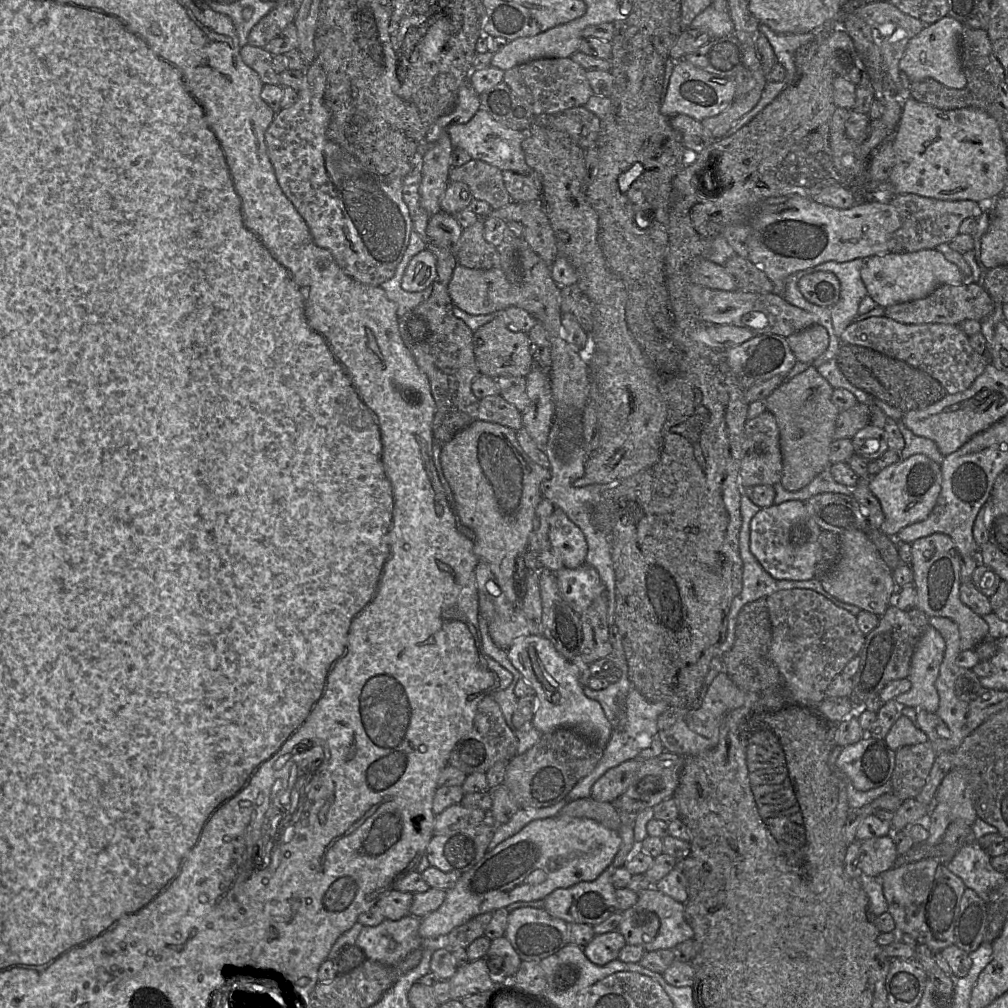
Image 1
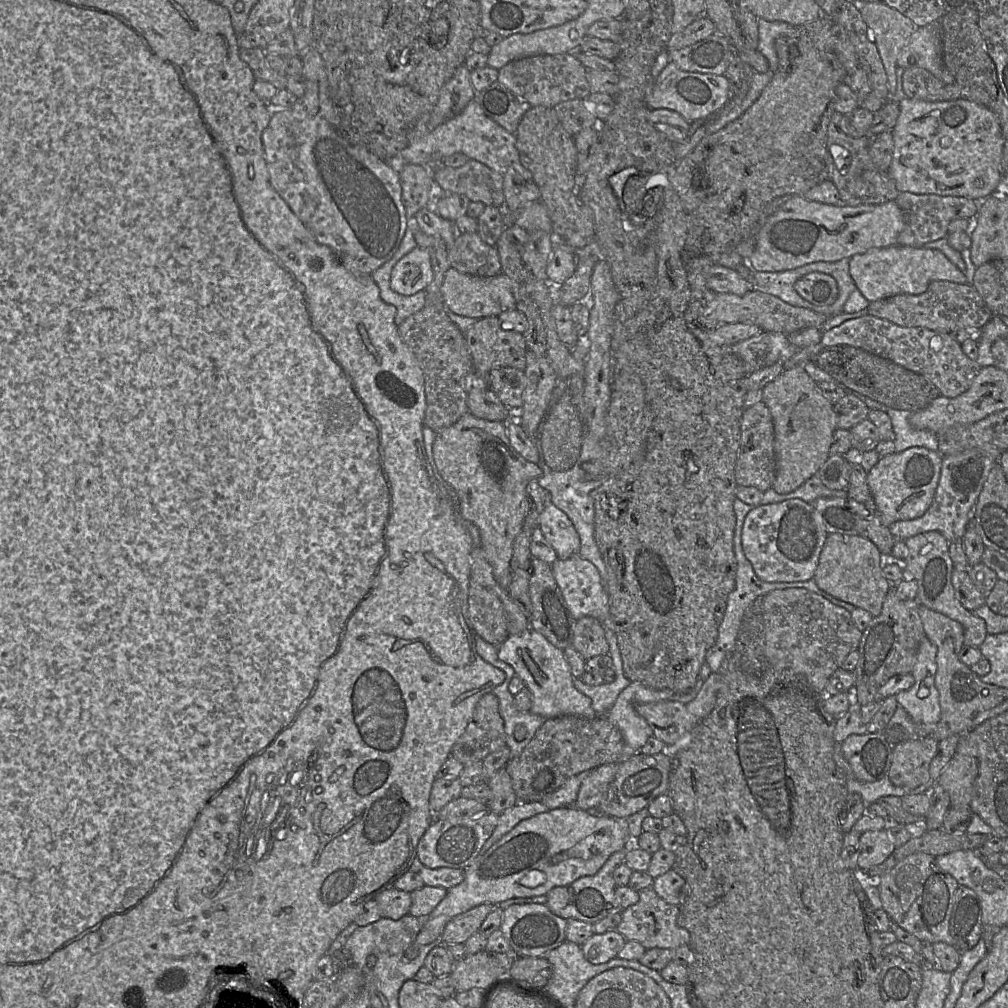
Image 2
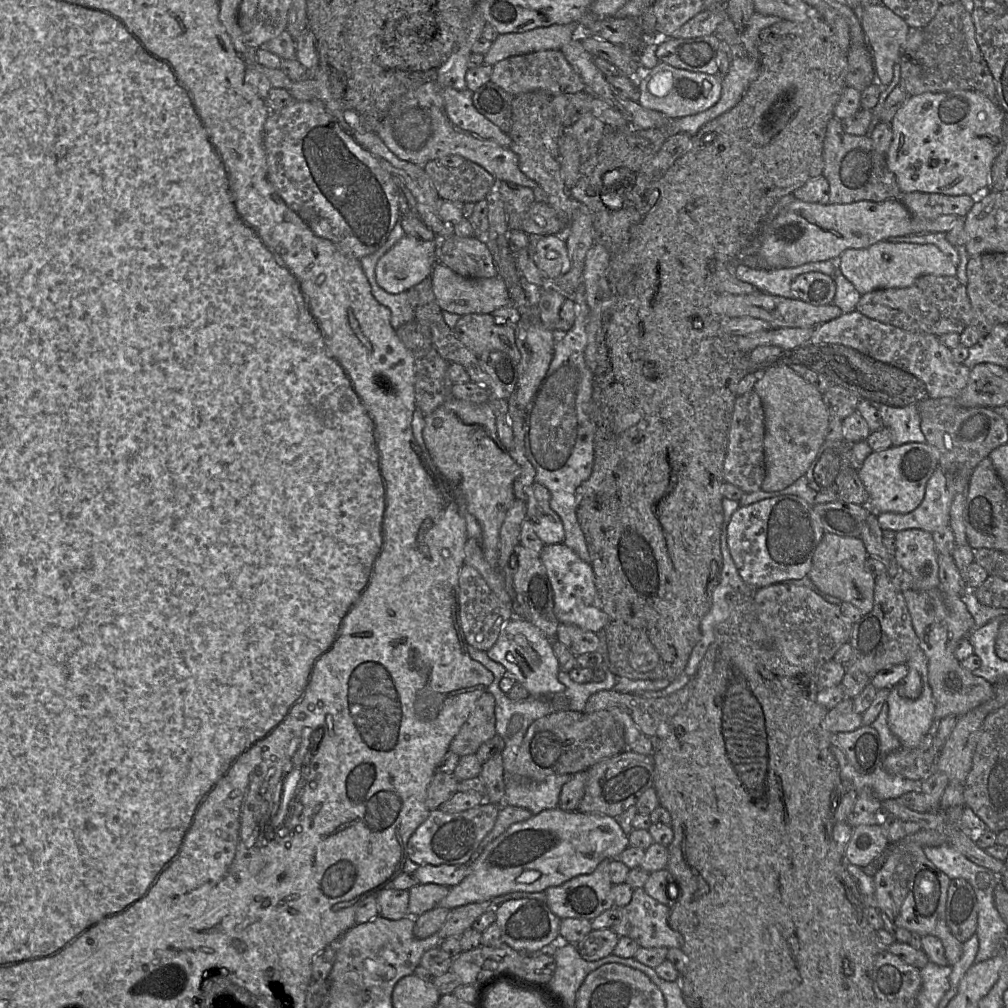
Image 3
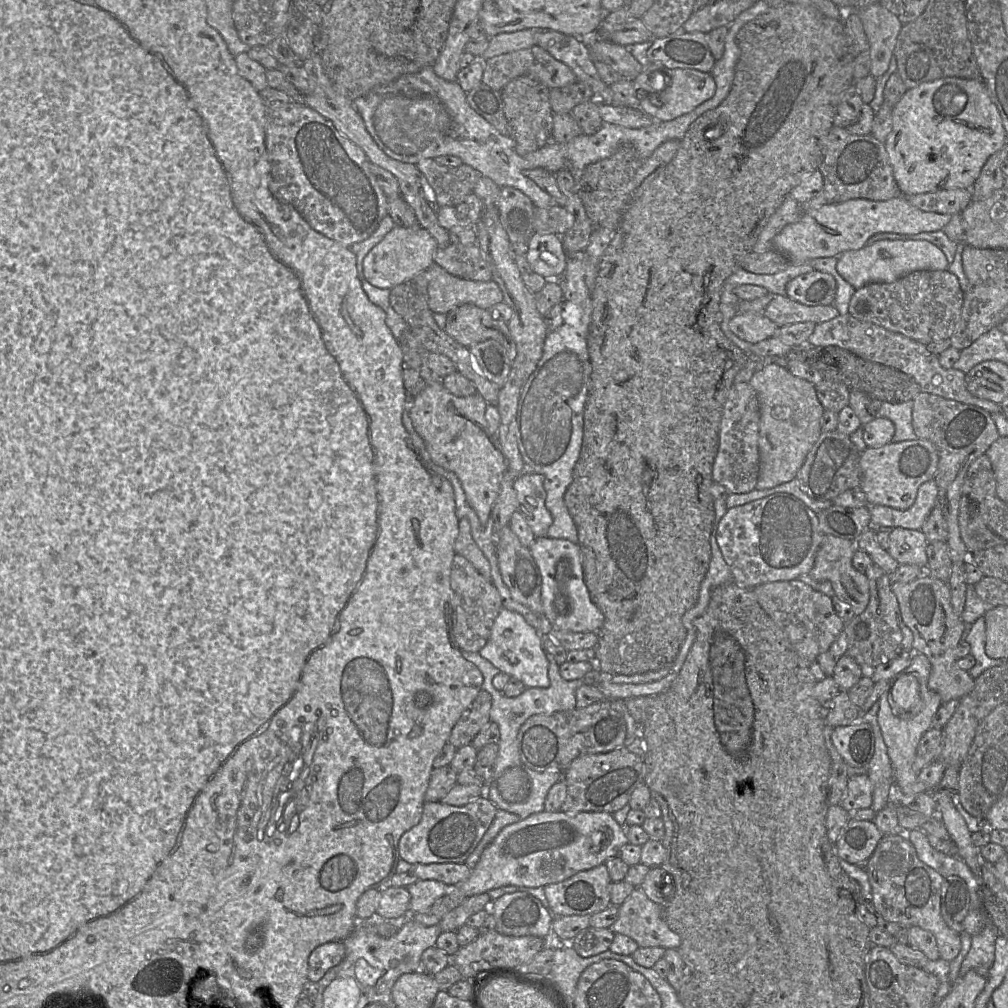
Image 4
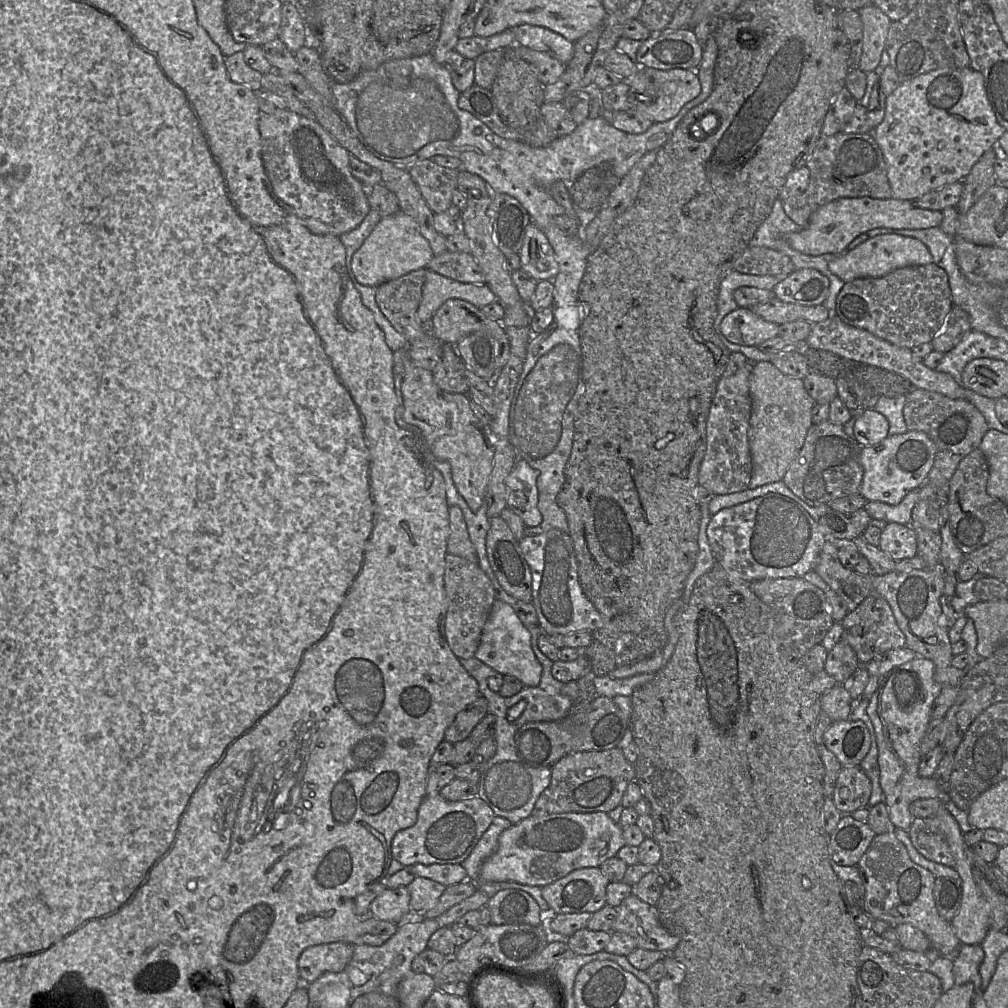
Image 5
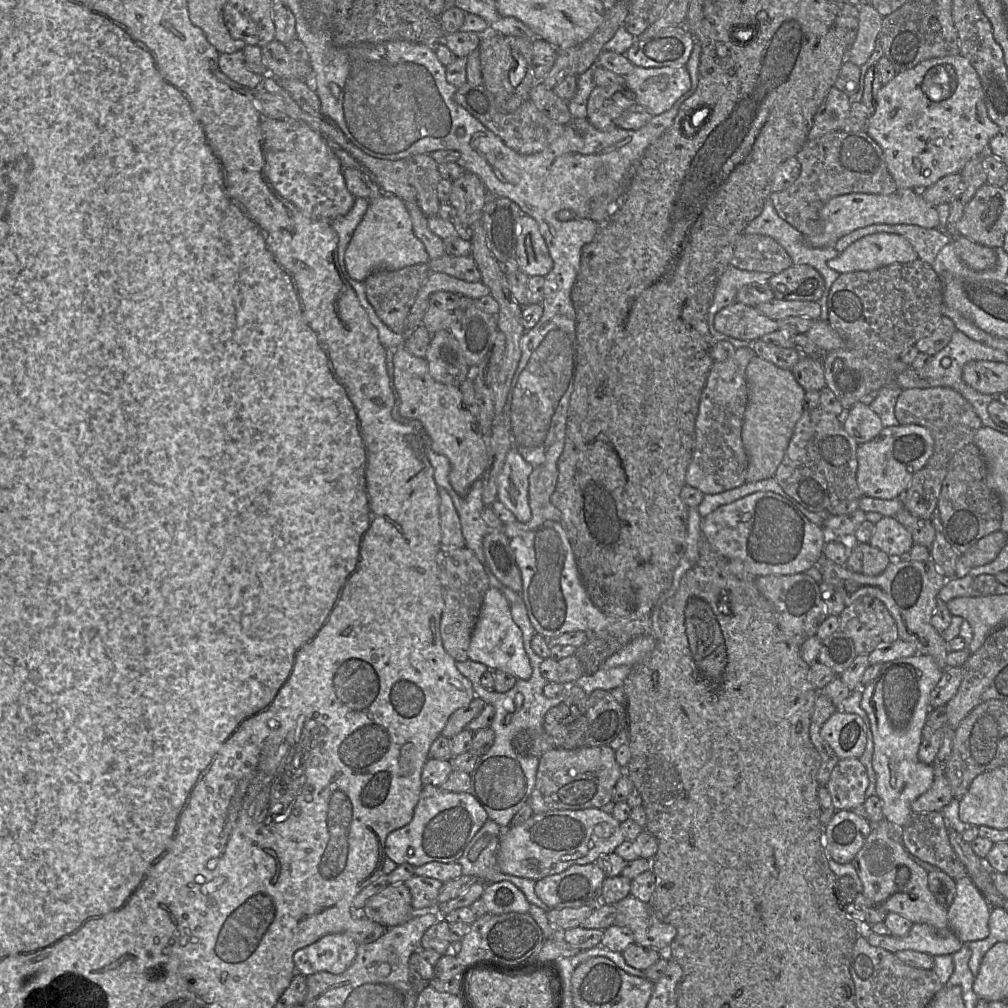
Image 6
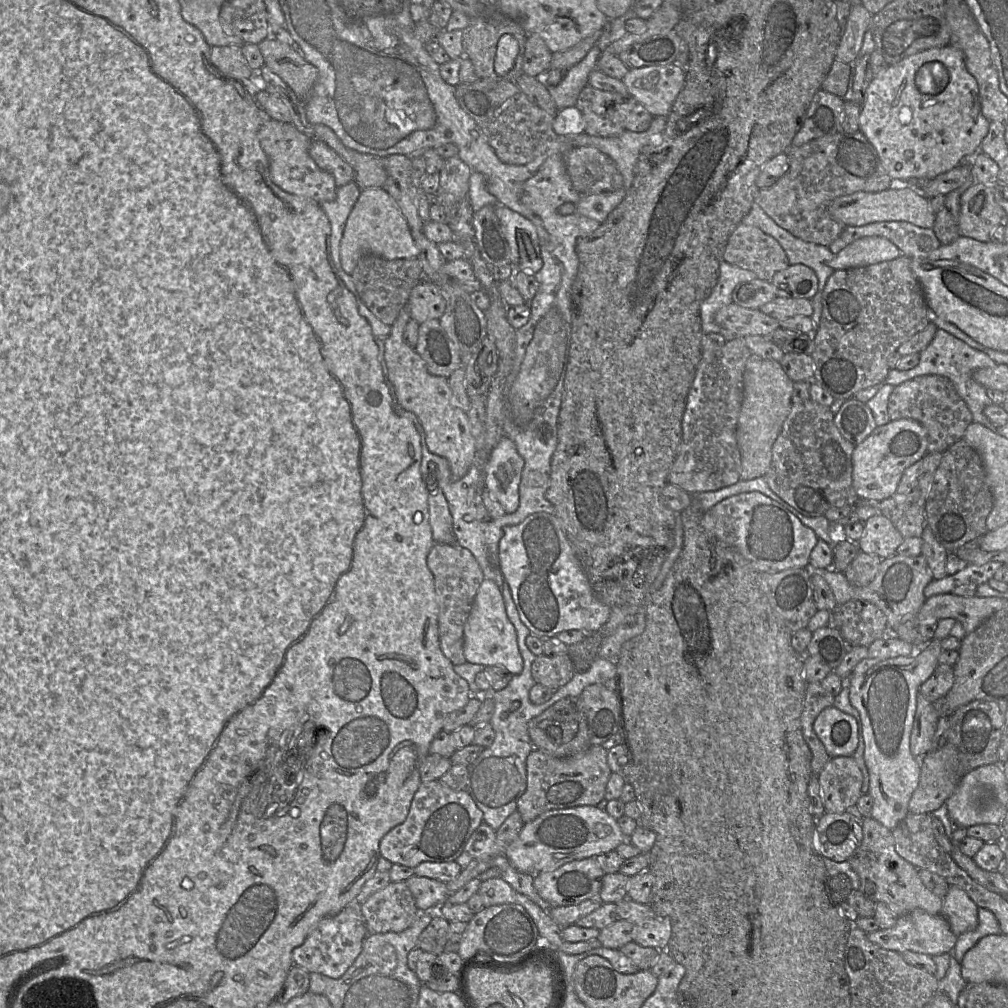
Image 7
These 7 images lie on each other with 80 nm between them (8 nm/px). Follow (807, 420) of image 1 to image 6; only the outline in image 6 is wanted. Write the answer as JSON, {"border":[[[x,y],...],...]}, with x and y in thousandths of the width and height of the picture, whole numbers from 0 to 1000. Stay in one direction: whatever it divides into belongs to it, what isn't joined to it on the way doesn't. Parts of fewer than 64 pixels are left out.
{"border":[[[749,352],[740,365],[742,400],[737,416],[736,438],[742,454],[741,478],[768,474],[787,432],[788,425],[800,406],[799,386],[791,379],[785,368],[774,365]]]}

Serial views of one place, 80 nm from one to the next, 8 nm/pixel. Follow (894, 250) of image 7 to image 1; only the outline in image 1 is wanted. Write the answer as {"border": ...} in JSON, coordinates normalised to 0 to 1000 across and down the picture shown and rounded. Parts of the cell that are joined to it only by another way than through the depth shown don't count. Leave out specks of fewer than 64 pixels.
{"border":[[[917,247],[909,250],[877,252],[858,256],[854,267],[854,277],[860,292],[874,305],[881,305],[923,293],[929,286],[938,282],[953,282],[957,275],[949,263],[942,260],[929,247]]]}

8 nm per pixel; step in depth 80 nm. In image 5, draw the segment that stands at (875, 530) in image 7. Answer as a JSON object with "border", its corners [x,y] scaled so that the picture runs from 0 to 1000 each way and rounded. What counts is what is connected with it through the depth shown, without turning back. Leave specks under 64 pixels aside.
{"border":[[[883,518],[874,527],[871,543],[886,556],[892,557],[911,551],[910,531],[903,521]]]}

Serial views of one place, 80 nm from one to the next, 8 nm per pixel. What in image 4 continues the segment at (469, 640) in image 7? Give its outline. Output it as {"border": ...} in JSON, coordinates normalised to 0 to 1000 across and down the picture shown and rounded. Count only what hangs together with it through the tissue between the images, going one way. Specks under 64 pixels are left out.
{"border":[[[499,602],[492,612],[486,632],[475,649],[497,667],[516,675],[523,683],[543,683],[545,656],[538,641],[538,630],[515,608]]]}

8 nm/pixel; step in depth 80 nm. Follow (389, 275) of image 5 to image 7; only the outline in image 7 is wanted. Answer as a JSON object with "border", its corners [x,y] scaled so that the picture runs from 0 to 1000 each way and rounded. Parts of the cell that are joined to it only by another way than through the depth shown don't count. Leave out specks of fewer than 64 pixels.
{"border":[[[380,187],[359,188],[346,211],[337,242],[340,268],[348,273],[356,257],[363,252],[392,258],[413,257],[416,251],[404,218],[391,196]]]}

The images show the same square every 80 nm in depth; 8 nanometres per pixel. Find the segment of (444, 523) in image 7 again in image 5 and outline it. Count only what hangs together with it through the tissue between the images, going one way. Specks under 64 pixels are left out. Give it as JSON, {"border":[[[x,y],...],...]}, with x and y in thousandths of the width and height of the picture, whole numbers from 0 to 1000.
{"border":[[[454,502],[445,503],[445,519],[444,549],[474,558],[472,544],[465,533],[459,509]]]}

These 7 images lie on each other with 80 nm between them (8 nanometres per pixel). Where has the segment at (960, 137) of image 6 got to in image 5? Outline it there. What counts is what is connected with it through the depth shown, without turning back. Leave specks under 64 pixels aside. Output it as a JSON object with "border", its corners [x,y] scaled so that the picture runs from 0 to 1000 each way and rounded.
{"border":[[[963,66],[953,68],[931,67],[906,78],[896,80],[890,88],[880,95],[876,120],[864,130],[864,133],[871,142],[876,155],[878,156],[886,196],[903,199],[913,196],[924,188],[934,187],[946,181],[955,180],[973,155],[977,151],[988,147],[989,141],[995,132],[996,127],[989,120],[985,107],[979,96],[976,76],[971,70],[968,70]]]}

